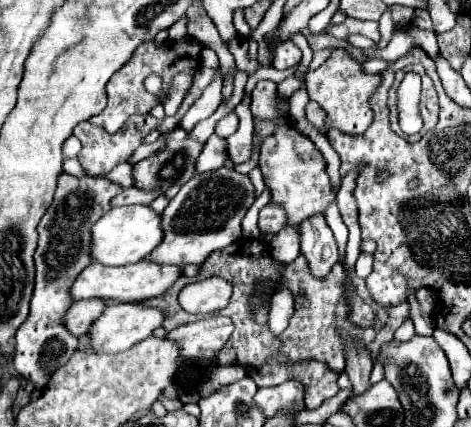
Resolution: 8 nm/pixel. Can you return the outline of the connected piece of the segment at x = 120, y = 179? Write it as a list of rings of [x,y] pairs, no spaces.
[[[124,162],[124,164],[120,164],[120,166],[116,166],[110,174],[106,174],[108,178],[112,178],[114,182],[118,182],[120,186],[124,186],[124,188],[130,188],[130,186],[134,186],[134,166],[132,164],[128,164],[128,162]]]

